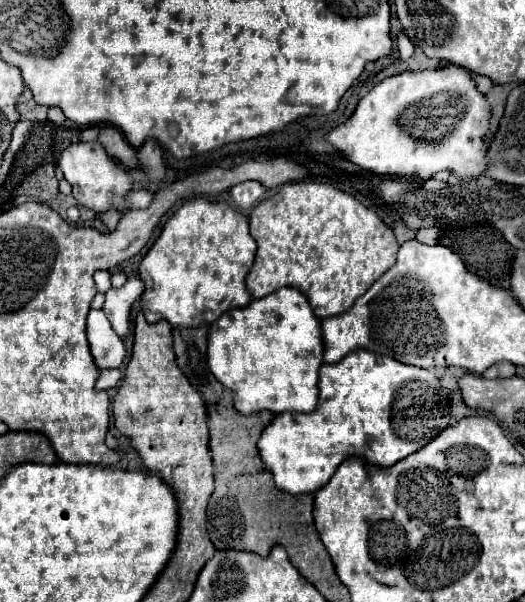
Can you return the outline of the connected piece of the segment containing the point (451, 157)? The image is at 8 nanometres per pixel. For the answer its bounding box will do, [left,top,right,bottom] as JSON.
[327,64,491,180]

